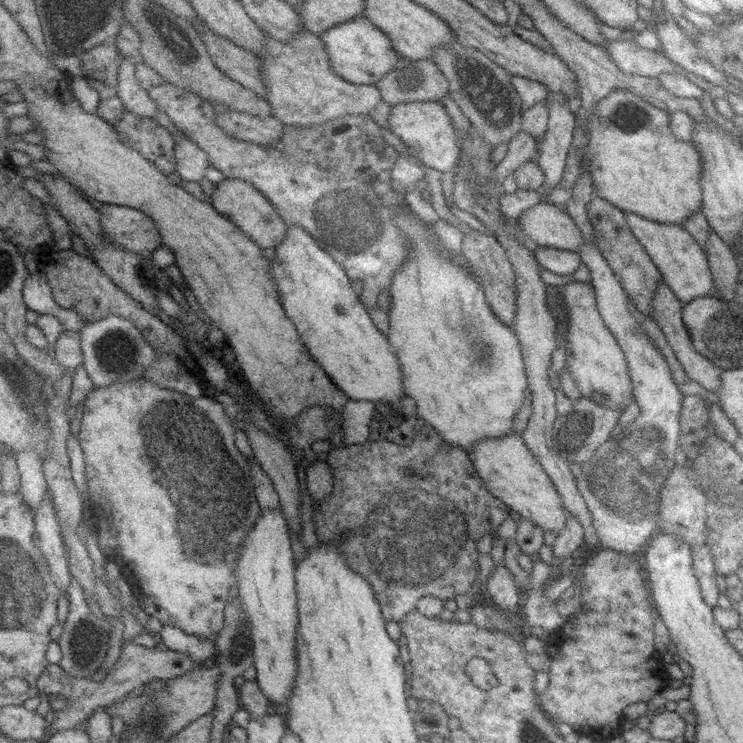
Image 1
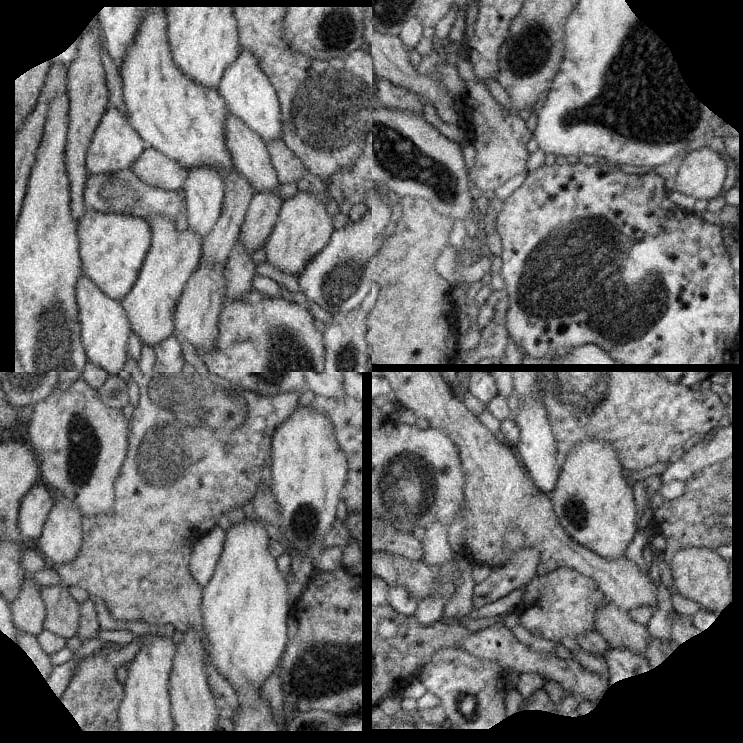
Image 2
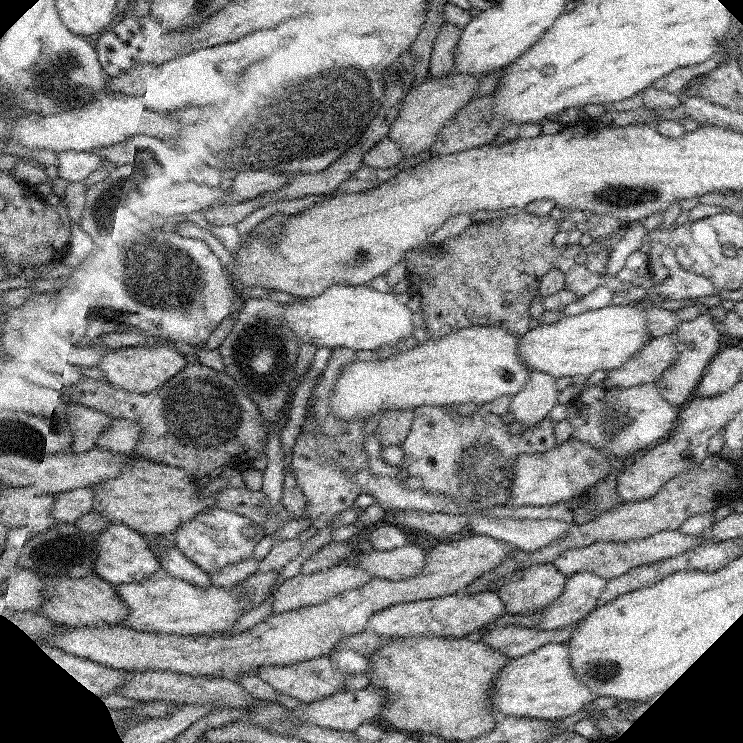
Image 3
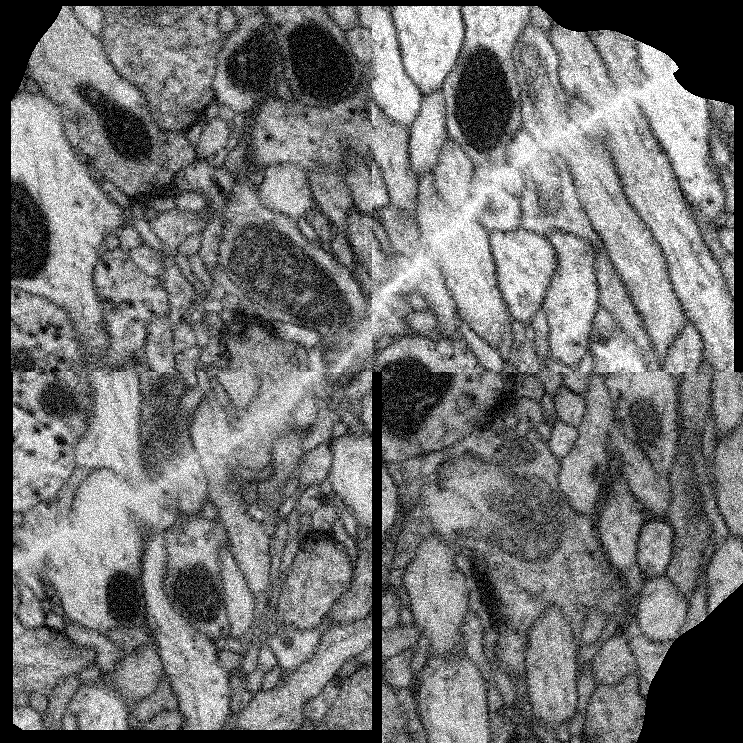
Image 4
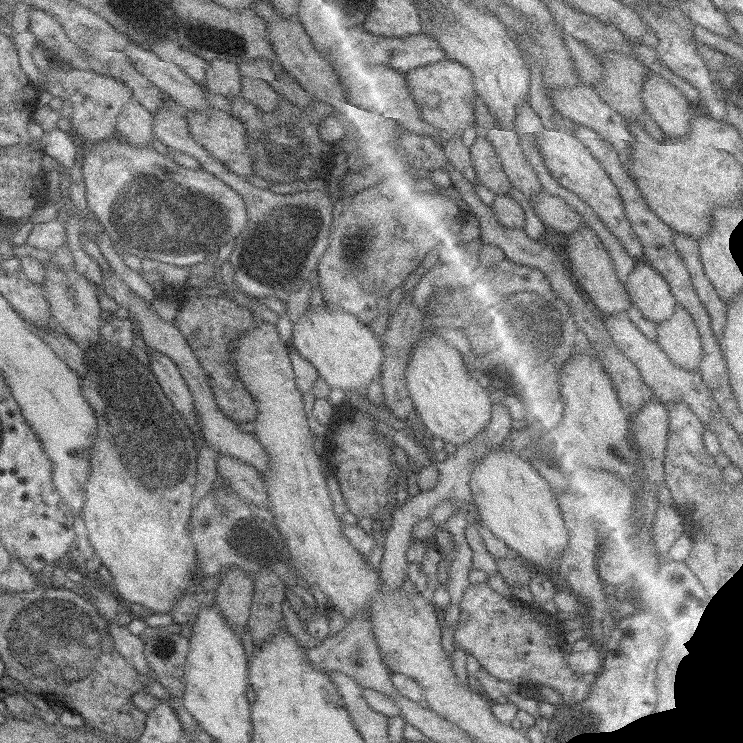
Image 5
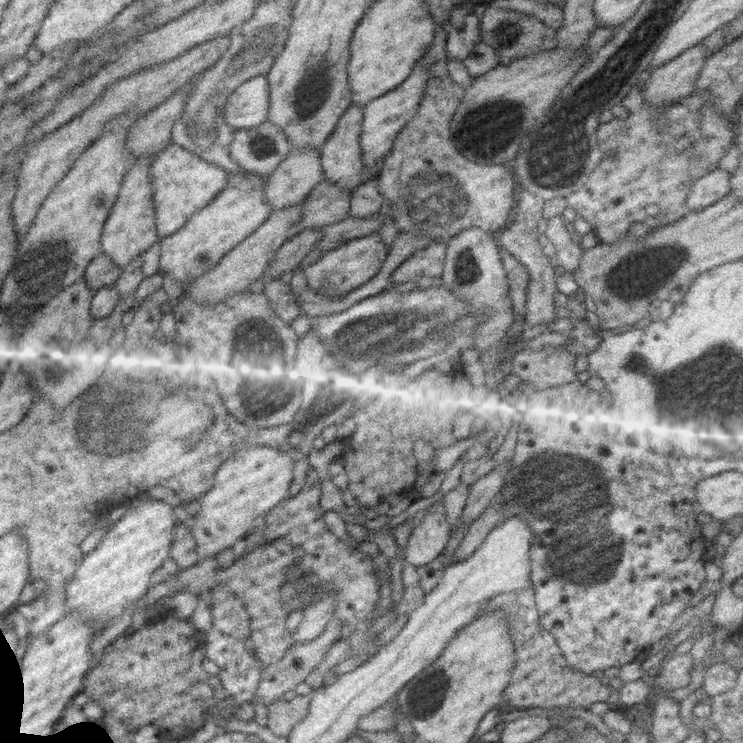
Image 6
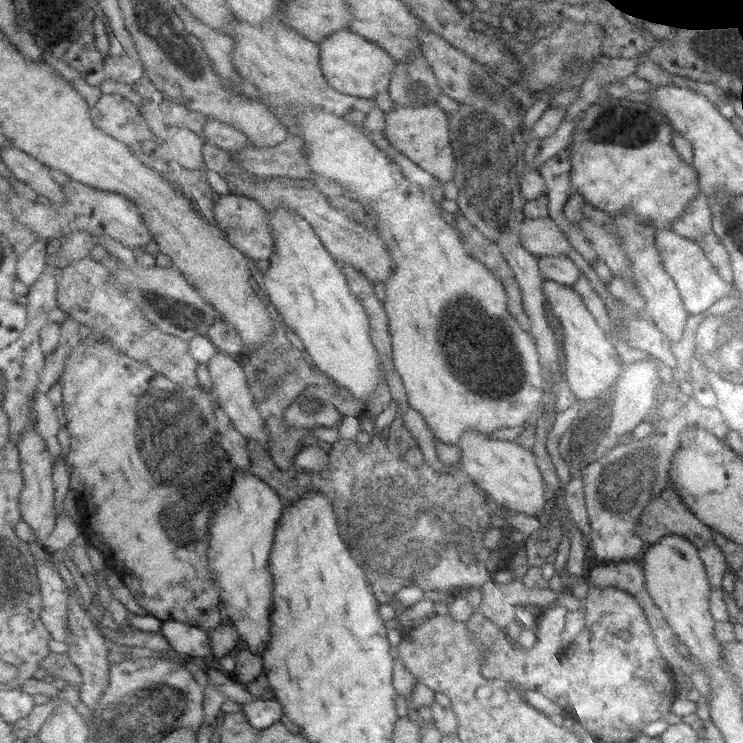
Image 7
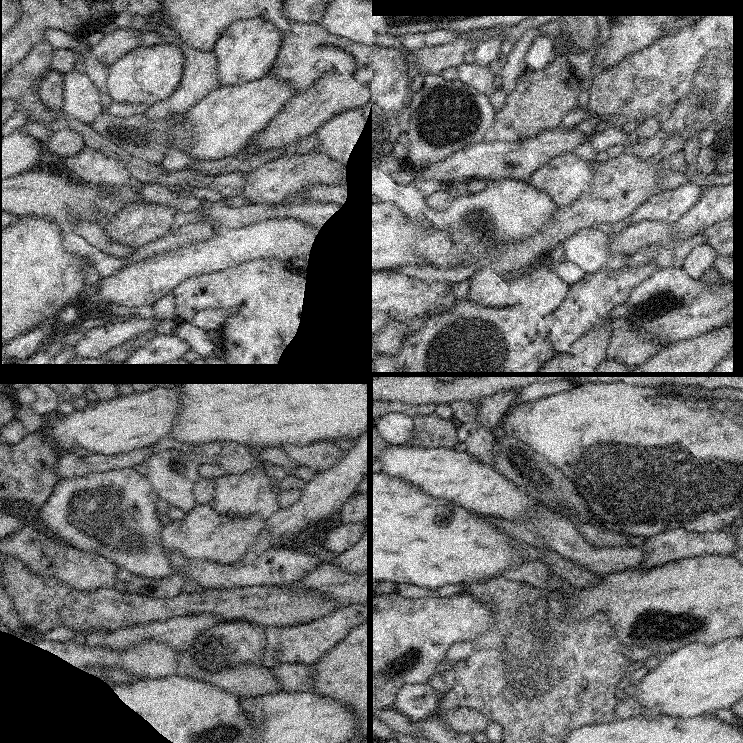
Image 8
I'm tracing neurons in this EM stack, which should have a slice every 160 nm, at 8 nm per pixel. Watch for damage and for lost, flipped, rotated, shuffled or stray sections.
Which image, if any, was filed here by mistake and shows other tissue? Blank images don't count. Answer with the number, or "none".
none

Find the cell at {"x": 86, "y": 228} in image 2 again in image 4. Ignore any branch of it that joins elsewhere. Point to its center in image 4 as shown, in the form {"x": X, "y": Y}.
{"x": 525, "y": 262}

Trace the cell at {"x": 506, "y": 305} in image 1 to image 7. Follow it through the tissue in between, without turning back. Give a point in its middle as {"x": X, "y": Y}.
{"x": 486, "y": 252}

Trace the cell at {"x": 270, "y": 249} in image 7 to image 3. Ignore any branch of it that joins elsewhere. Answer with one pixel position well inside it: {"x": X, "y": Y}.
{"x": 141, "y": 369}

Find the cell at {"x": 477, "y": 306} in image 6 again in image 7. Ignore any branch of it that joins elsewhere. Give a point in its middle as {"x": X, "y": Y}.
{"x": 185, "y": 147}

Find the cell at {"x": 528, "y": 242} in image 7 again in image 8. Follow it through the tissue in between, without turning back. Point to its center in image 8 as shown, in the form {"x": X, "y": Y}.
{"x": 17, "y": 152}

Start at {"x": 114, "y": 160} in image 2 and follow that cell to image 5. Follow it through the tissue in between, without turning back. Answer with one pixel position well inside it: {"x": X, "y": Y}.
{"x": 393, "y": 14}

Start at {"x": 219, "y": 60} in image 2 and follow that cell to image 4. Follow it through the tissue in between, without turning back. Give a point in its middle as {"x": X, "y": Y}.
{"x": 426, "y": 11}

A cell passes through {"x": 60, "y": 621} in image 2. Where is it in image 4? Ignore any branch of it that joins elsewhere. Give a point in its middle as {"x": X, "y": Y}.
{"x": 613, "y": 662}

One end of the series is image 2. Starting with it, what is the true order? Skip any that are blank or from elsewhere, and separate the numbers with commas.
2, 6, 4, 5, 3, 8, 1, 7

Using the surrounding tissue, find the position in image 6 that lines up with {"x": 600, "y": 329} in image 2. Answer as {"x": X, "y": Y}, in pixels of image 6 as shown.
{"x": 547, "y": 558}

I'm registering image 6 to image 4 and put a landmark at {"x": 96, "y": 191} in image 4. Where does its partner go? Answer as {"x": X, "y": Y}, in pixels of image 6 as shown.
{"x": 640, "y": 334}

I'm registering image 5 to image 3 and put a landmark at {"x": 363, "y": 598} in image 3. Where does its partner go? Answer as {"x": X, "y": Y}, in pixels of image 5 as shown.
{"x": 537, "y": 155}

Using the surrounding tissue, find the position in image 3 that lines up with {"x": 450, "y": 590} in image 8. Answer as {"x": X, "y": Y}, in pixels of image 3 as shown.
{"x": 523, "y": 144}

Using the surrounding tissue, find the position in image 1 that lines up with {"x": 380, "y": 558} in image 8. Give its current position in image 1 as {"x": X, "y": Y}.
{"x": 386, "y": 713}

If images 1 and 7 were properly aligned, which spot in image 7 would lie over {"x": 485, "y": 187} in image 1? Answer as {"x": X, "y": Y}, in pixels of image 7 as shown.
{"x": 494, "y": 200}

